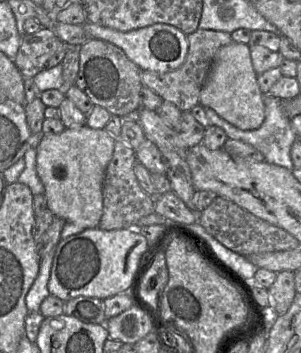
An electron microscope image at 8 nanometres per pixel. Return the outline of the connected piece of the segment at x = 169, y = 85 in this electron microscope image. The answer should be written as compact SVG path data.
M197 29L193 33L187 34L187 39L189 44L187 56L179 68L166 73L140 71L142 85L156 92L163 101L174 104L181 112L190 111L199 104L200 92L216 52L219 48L232 42L229 33L208 29Z

